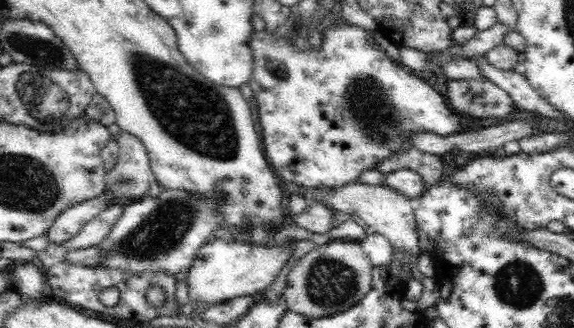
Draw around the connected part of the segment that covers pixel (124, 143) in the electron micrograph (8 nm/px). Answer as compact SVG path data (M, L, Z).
M119 130L115 140L119 145L118 161L105 175L106 190L118 196L117 204L124 207L141 199L156 178L148 152L139 138Z

